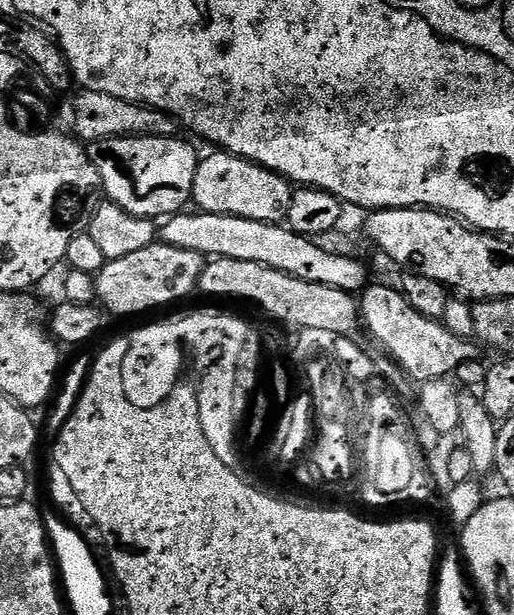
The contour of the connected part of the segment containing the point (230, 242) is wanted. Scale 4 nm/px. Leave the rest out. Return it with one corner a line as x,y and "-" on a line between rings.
182,212
164,219
159,226
160,241
175,248
187,248
187,252
199,252
209,260
230,258
263,264
311,284
323,284
340,290
354,286
358,292
366,289
365,266
360,260
324,253
322,249
315,248
312,238
299,236
284,225
243,220
239,216
226,214
189,213

